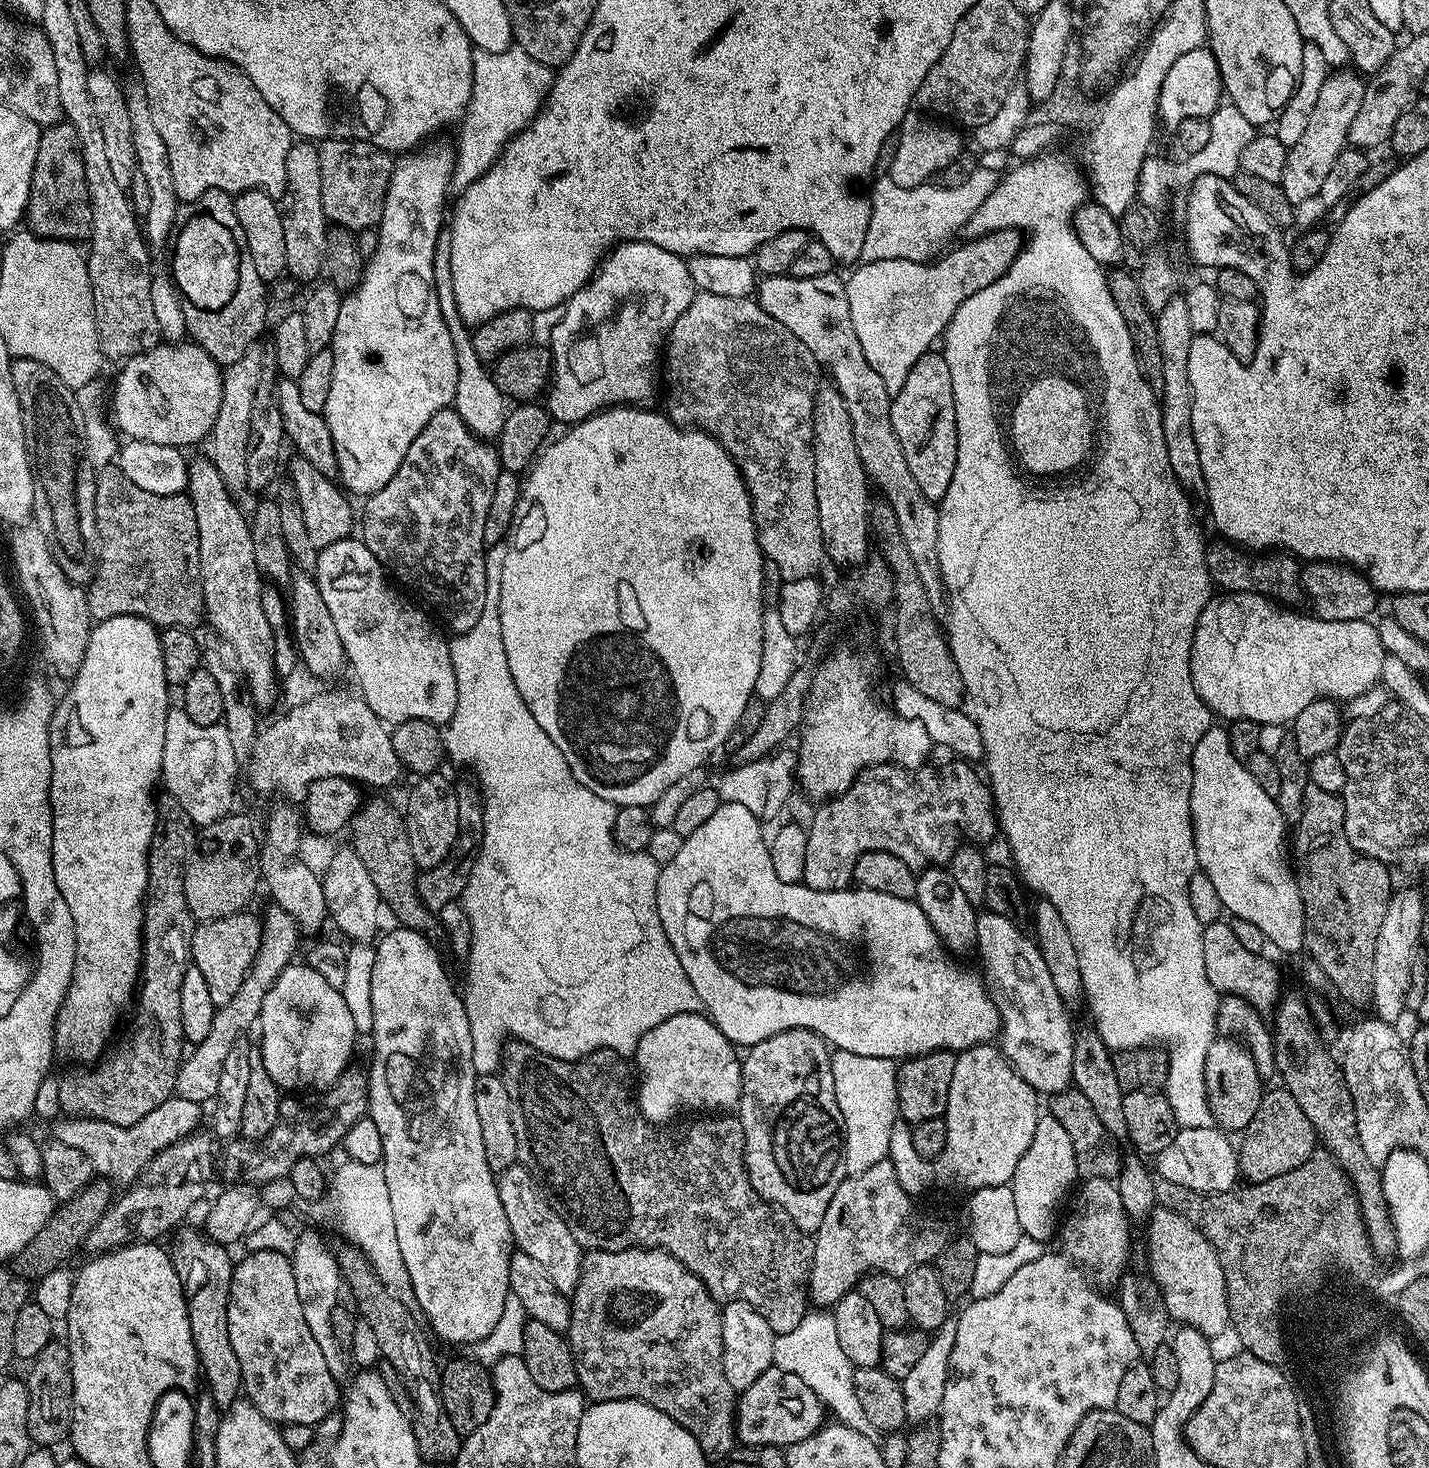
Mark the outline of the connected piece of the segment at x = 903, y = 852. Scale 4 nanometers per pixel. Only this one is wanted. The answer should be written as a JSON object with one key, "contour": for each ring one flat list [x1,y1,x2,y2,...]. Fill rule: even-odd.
{"contour":[[875,764,874,766,870,766,869,768,863,768,859,774,856,776,856,780,853,784,850,785,850,787,845,790,841,796,833,796,830,800,825,800,823,803,819,805,820,808,817,810,816,813,812,816,812,824,809,823,807,825,808,829,808,841,806,842,806,870,804,871,804,879,803,884,807,886,807,888,813,888,814,890,822,890,823,892,842,892,845,891,853,883,852,875,854,874,854,862,858,862,858,858,862,858,862,854,866,854,870,850,886,850,886,854,894,854,894,858,902,858,902,862,906,862,906,866,910,866,914,870,923,870,929,866,944,866,951,861,952,856,955,854,957,848,961,847,962,841,960,840,963,838,963,836,968,836,972,832,972,840,971,843,976,846,984,846,984,843,987,842,988,839,991,838,992,835,997,835,998,832,998,817,996,814,996,810,994,807,994,801,992,799,992,793,990,791,989,785,985,783,983,779,982,781,979,780,978,777,976,777,976,772,974,769,975,767,972,766,960,766,964,768,960,768,957,770,957,772,952,772,949,774,949,776,943,776,940,772,935,772,934,769,928,768,929,766,921,766,917,769,914,768,901,768,898,764]]}

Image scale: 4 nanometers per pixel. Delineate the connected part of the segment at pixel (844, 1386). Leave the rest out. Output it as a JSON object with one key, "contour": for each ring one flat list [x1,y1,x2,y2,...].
{"contour":[[810,1310,804,1315,803,1322,790,1330,790,1334,777,1336,772,1362,775,1367,790,1374,798,1374,798,1378,802,1378,802,1382,806,1382,806,1386,810,1386,810,1390,818,1394,827,1411,836,1415,833,1417,839,1423,849,1424,851,1428,867,1436,877,1435,878,1431,858,1402,853,1376,854,1365,850,1358,846,1358,842,1345,838,1342,838,1326,834,1326,831,1311]]}

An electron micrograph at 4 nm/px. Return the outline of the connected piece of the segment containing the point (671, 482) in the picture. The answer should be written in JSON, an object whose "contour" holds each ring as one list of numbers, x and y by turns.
{"contour":[[617,406,605,408,603,412,588,420,582,420,567,429,565,436,553,439,536,457,523,481,520,489,520,501,512,519,512,531,507,541,508,553,502,566,502,586,500,587,500,621,502,622,502,646,506,646,506,662,510,662,510,674,514,674,514,686,518,686,518,694,522,694,522,702,534,714,534,722,550,734,550,742,562,750,562,758,570,766,574,778,586,786,586,790,594,790,598,798,606,798,617,806,650,806,665,792,678,782,690,770,703,768,712,755,719,753,723,743,730,738,731,731,738,724,742,712,748,703,748,688,752,688,752,680,756,680,756,664,760,664,760,603,764,600,764,552,760,549,760,539,756,536,756,523,752,517,752,500,748,496,748,487,744,485,744,477,736,469,730,454,712,436,694,428,681,428,667,415,660,416,656,410,637,408,635,406]]}

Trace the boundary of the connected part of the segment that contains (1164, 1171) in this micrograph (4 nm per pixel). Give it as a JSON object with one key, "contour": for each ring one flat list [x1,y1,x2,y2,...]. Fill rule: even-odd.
{"contour":[[1216,1126,1180,1128,1170,1146,1166,1146,1166,1150,1155,1157,1154,1164,1160,1171,1159,1179,1205,1194,1226,1191,1233,1184,1234,1174,1240,1169,1237,1145,1233,1141,1231,1144,1227,1139,1231,1140]]}

